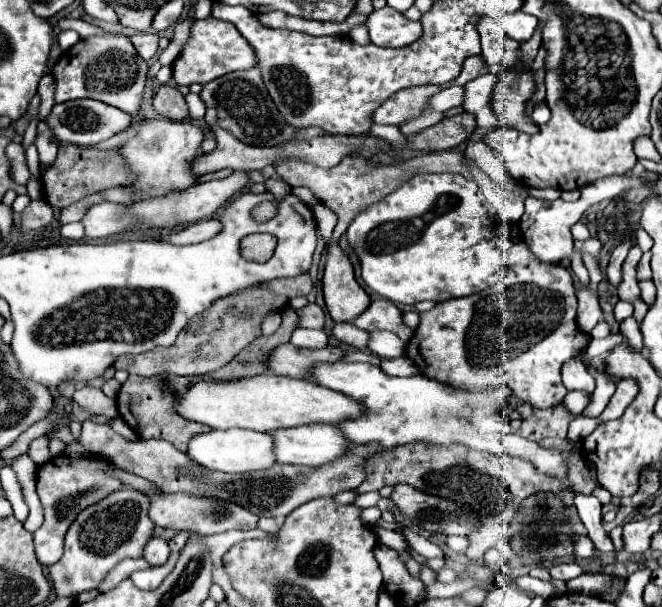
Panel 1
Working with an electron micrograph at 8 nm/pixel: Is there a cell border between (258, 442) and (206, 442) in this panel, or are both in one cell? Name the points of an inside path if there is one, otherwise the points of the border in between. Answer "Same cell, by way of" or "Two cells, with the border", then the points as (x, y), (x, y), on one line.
Same cell, by way of (232, 451)

